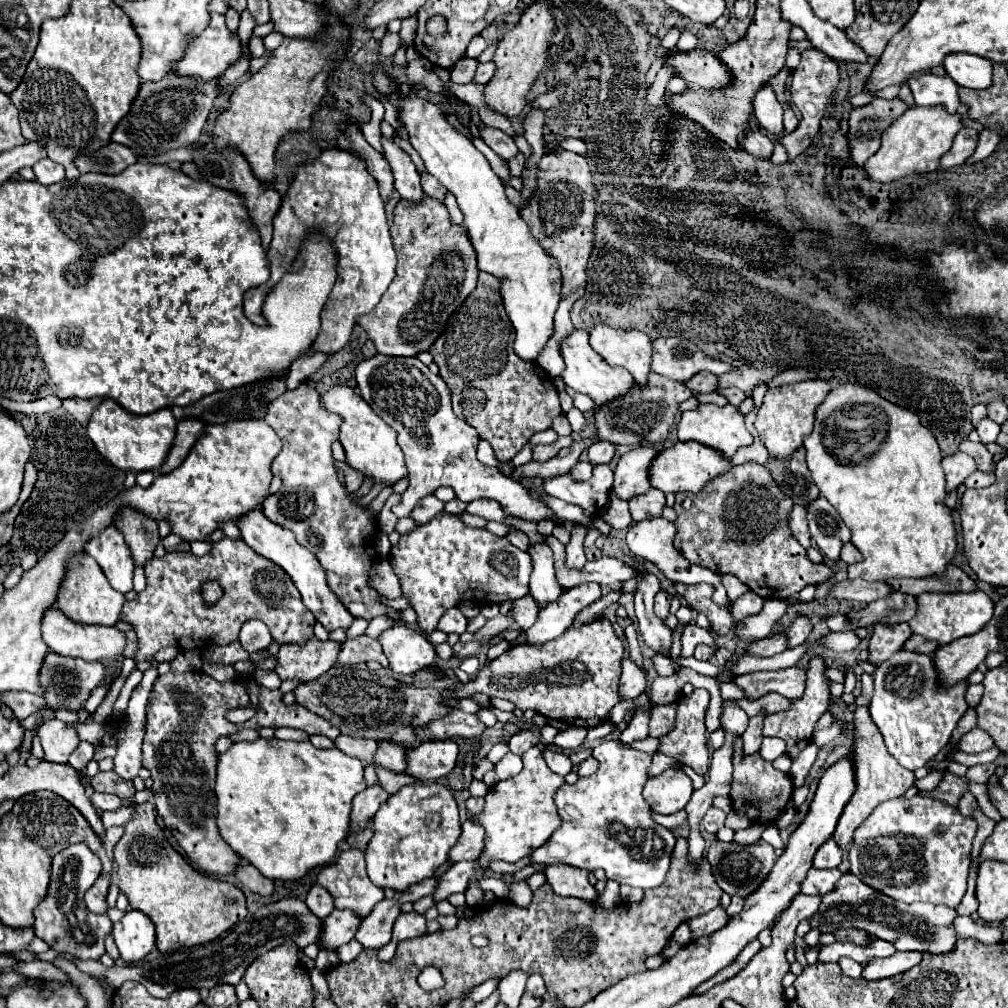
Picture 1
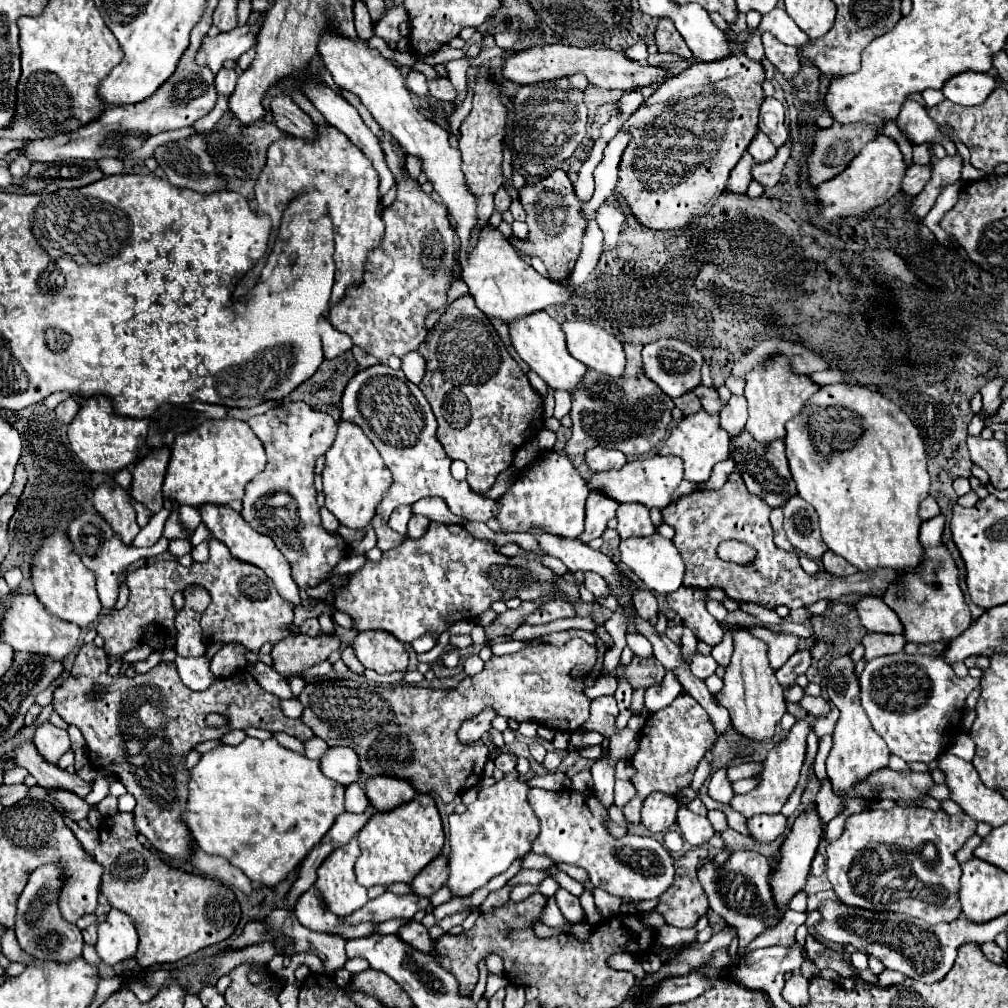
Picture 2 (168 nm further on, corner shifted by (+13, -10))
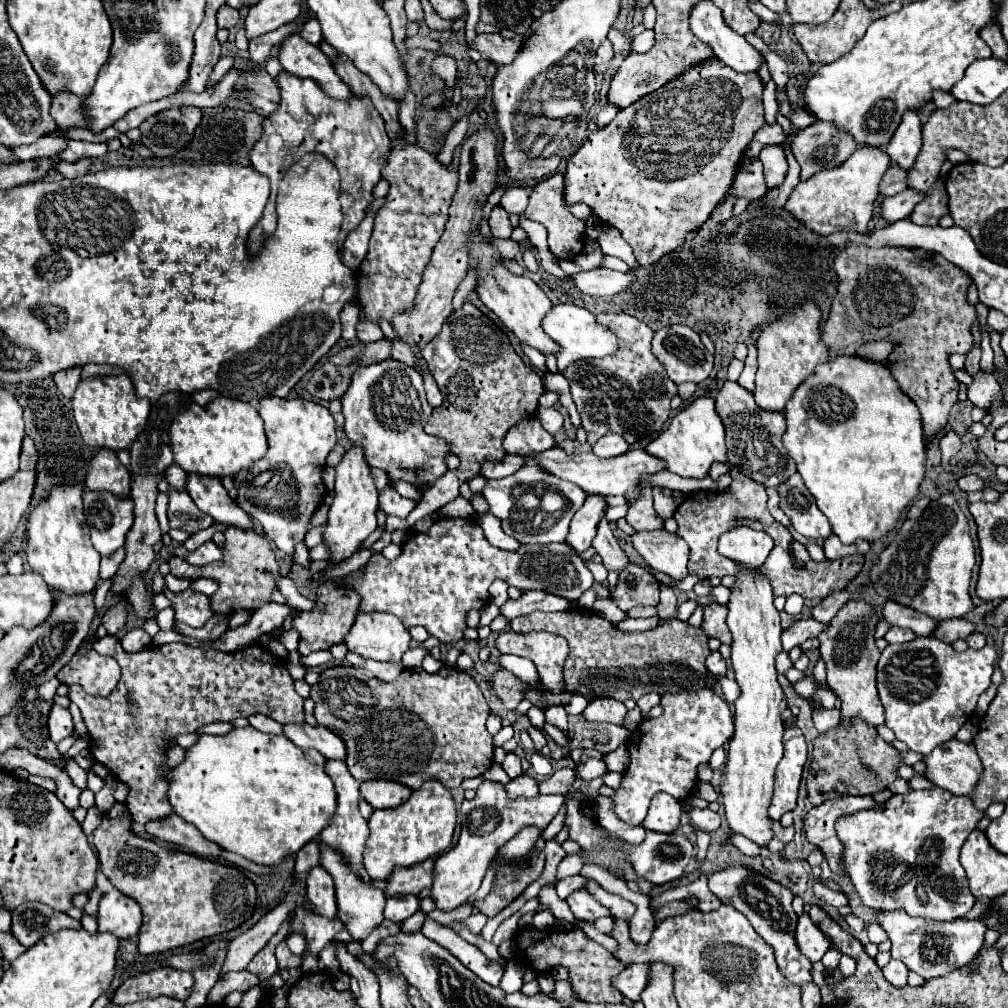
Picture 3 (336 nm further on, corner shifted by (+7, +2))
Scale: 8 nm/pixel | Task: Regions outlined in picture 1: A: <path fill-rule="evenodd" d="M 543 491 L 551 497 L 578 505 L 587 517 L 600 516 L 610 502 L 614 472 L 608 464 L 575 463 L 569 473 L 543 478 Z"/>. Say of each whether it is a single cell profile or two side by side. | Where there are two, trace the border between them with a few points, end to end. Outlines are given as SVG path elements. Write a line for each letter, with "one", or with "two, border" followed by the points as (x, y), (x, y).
A: two, border (594, 465), (590, 476), (585, 480), (577, 480), (568, 473)

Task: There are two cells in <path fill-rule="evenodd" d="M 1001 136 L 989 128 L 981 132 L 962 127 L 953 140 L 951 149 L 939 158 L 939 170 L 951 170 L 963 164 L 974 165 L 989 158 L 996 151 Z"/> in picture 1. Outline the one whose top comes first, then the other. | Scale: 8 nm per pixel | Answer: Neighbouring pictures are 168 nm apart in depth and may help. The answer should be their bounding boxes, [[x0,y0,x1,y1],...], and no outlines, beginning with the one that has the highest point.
[[939,127,978,170],[966,128,1001,165]]

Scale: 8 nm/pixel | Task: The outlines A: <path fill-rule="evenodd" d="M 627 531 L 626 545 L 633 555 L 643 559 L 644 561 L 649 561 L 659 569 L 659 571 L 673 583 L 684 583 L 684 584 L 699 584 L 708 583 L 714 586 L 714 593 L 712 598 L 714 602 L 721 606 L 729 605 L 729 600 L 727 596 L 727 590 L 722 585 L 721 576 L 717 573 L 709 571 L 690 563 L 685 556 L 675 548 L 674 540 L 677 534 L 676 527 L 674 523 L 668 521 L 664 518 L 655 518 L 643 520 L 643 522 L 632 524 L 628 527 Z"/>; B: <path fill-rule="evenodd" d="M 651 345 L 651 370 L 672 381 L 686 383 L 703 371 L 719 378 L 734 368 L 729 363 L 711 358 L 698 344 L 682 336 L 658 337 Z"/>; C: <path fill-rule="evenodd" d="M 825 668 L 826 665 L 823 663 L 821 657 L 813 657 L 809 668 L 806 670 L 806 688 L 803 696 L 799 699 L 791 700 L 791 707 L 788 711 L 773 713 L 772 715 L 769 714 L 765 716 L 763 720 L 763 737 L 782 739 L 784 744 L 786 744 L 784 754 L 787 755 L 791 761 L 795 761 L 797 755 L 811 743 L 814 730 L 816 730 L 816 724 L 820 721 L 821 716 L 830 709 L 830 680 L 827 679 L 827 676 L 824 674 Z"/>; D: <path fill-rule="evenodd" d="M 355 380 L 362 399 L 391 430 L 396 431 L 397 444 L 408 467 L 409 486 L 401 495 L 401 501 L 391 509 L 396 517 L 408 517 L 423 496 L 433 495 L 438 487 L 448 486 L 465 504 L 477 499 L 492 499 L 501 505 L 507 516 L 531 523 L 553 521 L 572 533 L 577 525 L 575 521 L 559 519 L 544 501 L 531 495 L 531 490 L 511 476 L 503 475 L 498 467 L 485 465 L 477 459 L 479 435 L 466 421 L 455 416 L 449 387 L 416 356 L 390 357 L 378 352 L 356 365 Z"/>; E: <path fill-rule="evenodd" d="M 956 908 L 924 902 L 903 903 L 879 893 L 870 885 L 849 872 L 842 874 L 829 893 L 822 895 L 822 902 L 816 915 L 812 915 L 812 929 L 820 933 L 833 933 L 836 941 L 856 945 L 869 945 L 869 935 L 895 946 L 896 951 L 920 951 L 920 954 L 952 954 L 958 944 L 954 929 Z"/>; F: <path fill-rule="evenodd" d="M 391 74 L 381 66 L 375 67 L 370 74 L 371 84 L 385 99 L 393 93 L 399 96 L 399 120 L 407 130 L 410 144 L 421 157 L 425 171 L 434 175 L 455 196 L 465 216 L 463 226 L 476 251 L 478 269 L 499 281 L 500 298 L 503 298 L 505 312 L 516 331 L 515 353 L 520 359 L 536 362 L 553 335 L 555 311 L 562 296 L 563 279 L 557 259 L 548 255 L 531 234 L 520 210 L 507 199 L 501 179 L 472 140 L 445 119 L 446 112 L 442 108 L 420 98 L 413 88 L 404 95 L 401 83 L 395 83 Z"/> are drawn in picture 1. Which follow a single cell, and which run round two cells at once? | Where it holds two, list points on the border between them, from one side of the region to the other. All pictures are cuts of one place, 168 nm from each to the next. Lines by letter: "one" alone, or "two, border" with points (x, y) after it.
A: one
B: one
C: one
D: one
E: two, border (832, 932), (837, 927), (859, 928), (869, 934)
F: one

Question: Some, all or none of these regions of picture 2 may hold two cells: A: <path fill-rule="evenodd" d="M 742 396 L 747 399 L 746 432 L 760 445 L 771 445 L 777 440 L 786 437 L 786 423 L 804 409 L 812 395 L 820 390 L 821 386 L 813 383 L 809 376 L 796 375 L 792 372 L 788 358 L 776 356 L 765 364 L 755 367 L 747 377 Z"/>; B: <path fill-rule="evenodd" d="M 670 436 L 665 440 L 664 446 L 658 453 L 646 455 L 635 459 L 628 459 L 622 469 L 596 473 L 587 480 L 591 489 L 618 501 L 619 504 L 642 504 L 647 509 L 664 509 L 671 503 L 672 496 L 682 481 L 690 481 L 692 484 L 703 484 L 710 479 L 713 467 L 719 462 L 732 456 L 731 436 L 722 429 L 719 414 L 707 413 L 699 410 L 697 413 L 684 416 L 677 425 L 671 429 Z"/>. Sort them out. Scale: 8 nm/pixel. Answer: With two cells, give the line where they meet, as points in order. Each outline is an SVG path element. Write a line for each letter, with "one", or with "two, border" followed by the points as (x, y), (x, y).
A: one
B: two, border (658, 453), (678, 456), (682, 461), (683, 477), (685, 479)

